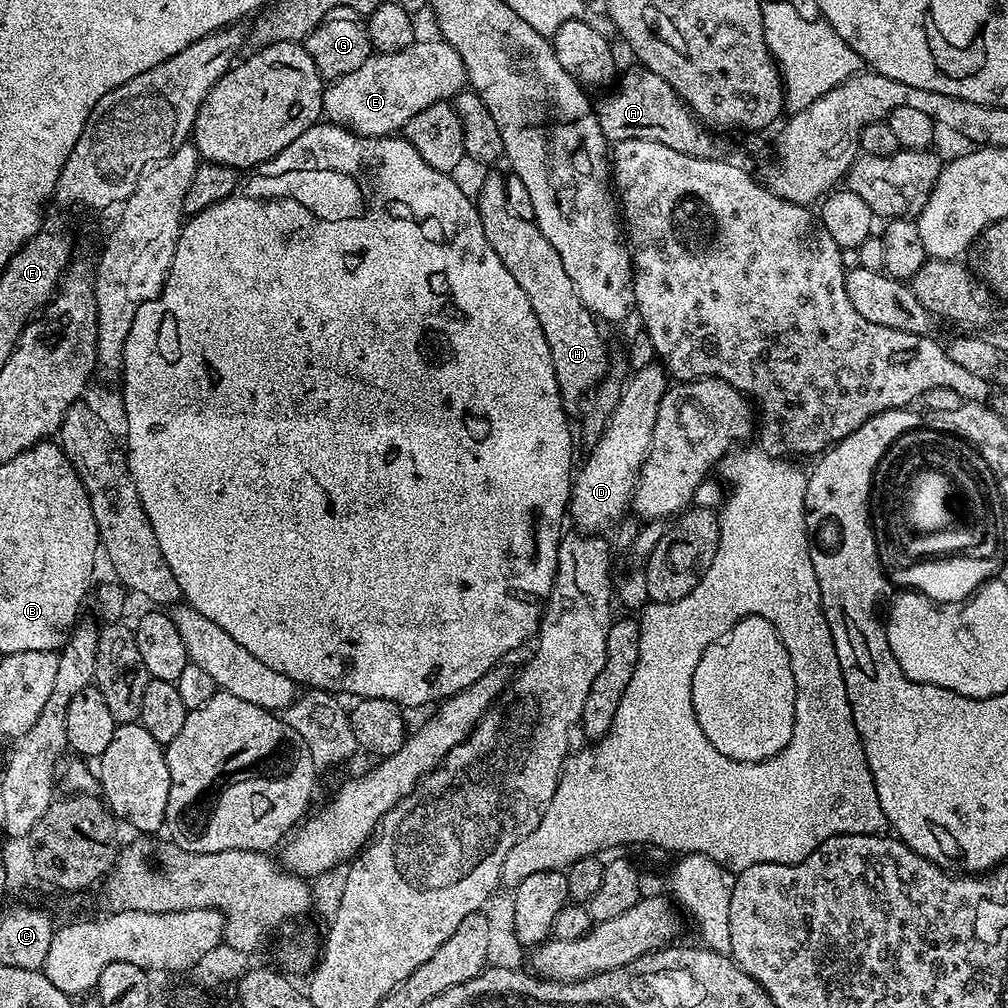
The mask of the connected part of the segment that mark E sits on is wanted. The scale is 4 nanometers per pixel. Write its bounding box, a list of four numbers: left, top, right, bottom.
[324,38,468,136]

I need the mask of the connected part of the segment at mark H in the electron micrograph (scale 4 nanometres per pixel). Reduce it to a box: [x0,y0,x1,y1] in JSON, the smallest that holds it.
[474,172,609,405]

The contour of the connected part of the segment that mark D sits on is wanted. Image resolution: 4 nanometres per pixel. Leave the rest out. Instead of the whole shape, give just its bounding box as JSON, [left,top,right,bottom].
[570,362,670,534]

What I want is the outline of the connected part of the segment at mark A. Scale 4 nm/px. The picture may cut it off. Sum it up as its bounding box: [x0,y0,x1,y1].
[595,67,716,157]

